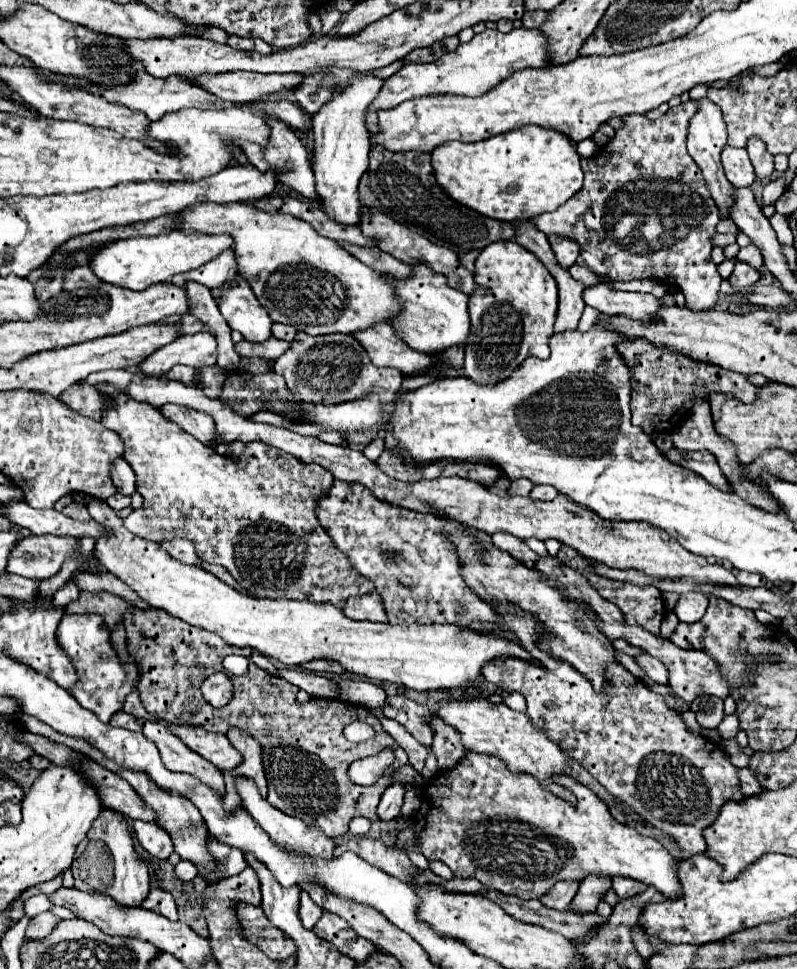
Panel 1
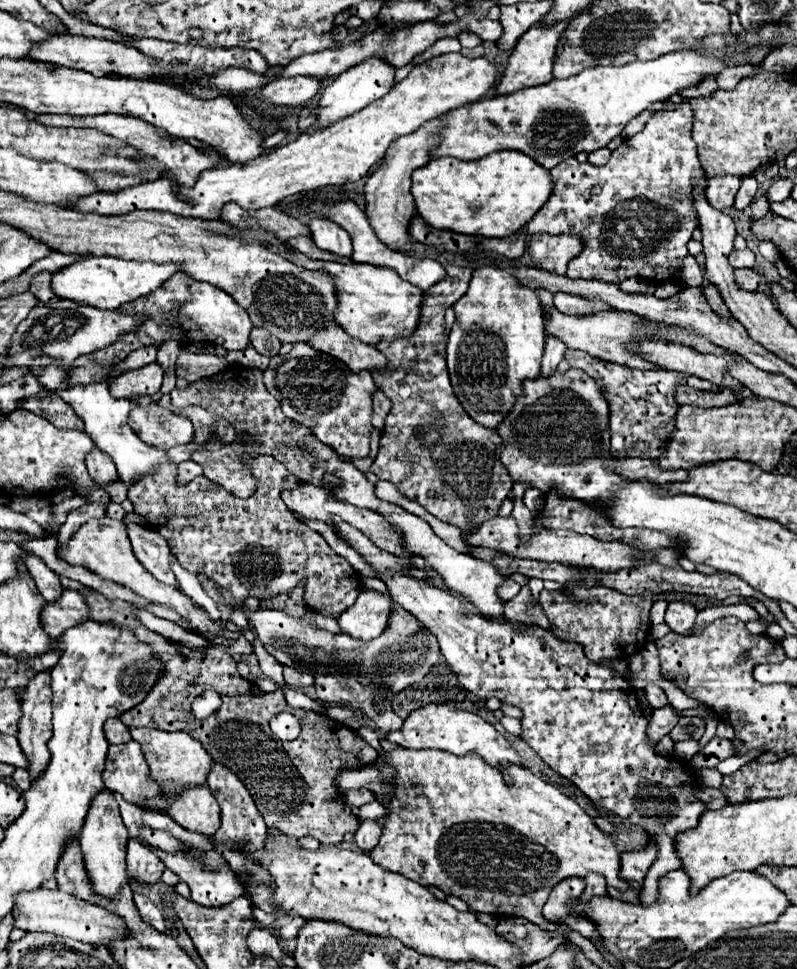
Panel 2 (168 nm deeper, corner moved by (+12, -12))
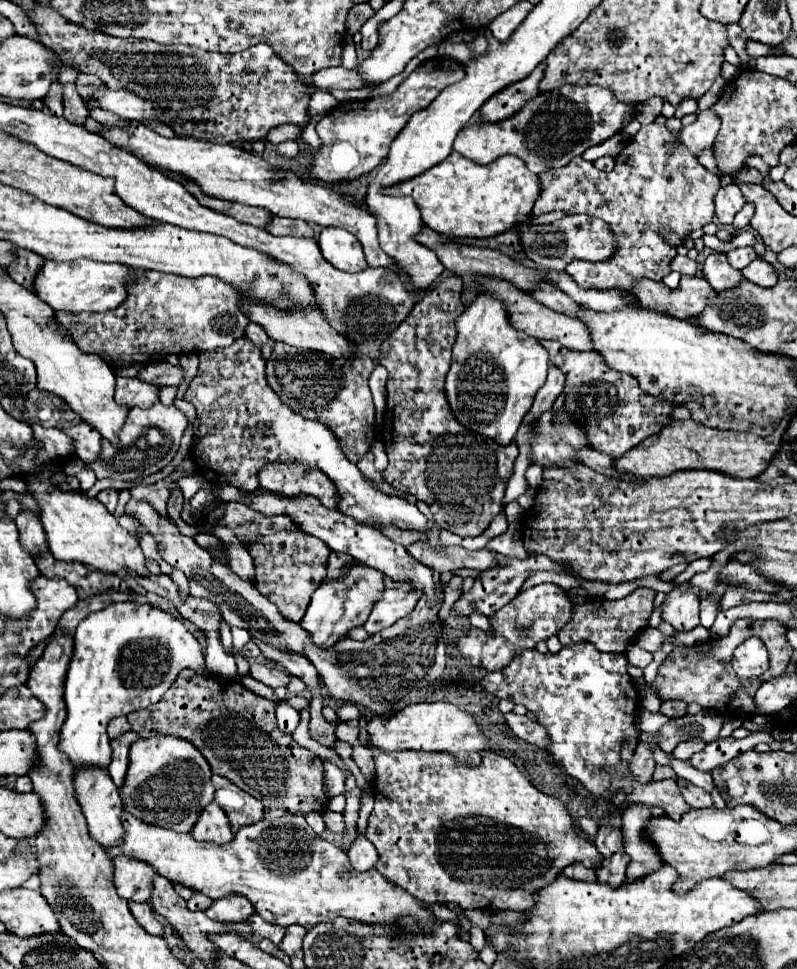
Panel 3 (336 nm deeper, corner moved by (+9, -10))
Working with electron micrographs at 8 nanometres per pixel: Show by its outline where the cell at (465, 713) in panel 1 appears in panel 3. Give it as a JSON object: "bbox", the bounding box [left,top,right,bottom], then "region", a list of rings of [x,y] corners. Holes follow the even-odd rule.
{"bbox":[364,702,488,766],"region":[[[420,702],[408,704],[394,716],[372,716],[364,730],[368,732],[368,746],[376,750],[396,752],[396,750],[424,750],[424,752],[448,752],[456,754],[456,760],[466,766],[480,764],[480,752],[486,750],[488,740],[478,728],[478,724],[466,712],[458,710],[446,702]]]}

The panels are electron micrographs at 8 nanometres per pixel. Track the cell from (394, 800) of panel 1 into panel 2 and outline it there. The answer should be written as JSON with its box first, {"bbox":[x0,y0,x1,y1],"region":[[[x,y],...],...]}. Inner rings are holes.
{"bbox":[355,820,381,852],"region":[[[363,820],[359,830],[355,832],[355,842],[359,848],[363,848],[363,852],[369,852],[377,840],[381,836],[381,826],[377,824],[377,820]]]}

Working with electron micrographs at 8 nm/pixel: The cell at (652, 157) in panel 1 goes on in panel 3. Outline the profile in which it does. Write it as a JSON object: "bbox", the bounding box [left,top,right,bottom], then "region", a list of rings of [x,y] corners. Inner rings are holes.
{"bbox":[532,110,720,290],"region":[[[714,110],[700,112],[696,122],[690,126],[684,126],[680,132],[670,132],[666,126],[658,126],[656,122],[652,122],[648,126],[642,126],[640,132],[634,136],[634,140],[624,146],[624,150],[616,158],[616,166],[612,172],[600,172],[592,162],[584,160],[582,156],[576,156],[570,164],[562,168],[552,168],[548,172],[542,172],[538,176],[540,196],[532,210],[534,216],[540,216],[552,210],[562,210],[568,214],[588,214],[588,216],[608,222],[618,240],[618,250],[608,262],[576,260],[576,262],[570,262],[564,268],[564,272],[574,282],[580,282],[580,286],[584,288],[596,286],[596,290],[608,290],[608,286],[624,286],[624,290],[632,290],[634,282],[638,282],[640,278],[662,280],[666,274],[670,274],[670,260],[676,256],[676,248],[668,246],[658,236],[658,230],[668,226],[680,238],[684,238],[686,232],[702,228],[704,224],[712,222],[714,196],[716,196],[716,190],[720,188],[720,180],[716,174],[708,172],[702,164],[698,164],[696,154],[712,146],[718,130],[720,130],[720,118]]]}

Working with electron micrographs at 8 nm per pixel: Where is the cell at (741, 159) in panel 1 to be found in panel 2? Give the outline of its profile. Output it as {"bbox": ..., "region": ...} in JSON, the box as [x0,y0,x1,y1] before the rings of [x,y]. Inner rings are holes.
{"bbox":[705,174,741,210],"region":[[[723,174],[723,176],[709,178],[709,186],[705,190],[709,204],[713,204],[715,208],[721,208],[721,210],[733,206],[739,184],[741,184],[741,178],[733,176],[733,174]]]}

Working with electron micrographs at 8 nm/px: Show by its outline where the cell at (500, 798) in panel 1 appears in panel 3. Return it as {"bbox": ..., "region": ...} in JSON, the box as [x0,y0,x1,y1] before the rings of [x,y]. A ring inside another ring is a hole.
{"bbox":[366,750,602,912],"region":[[[374,750],[374,762],[376,762],[376,778],[374,778],[374,810],[370,814],[368,820],[368,830],[366,830],[366,838],[376,846],[378,850],[378,864],[376,870],[380,874],[384,874],[384,878],[388,878],[390,882],[396,882],[400,888],[408,890],[412,896],[420,898],[422,902],[434,904],[458,904],[460,908],[480,908],[486,912],[496,912],[496,910],[518,910],[518,912],[526,912],[534,906],[532,894],[538,892],[540,888],[552,884],[556,880],[556,876],[570,864],[582,862],[584,866],[590,868],[598,868],[602,862],[602,854],[596,850],[596,846],[584,838],[580,838],[574,828],[572,822],[574,818],[570,816],[568,808],[554,796],[548,796],[544,792],[540,792],[538,788],[534,788],[522,774],[513,760],[496,754],[495,752],[486,750],[481,753],[482,762],[480,766],[462,766],[456,762],[456,758],[452,754],[444,754],[444,752],[416,752],[416,750],[406,750],[406,752],[392,752],[392,754],[384,754]]]}

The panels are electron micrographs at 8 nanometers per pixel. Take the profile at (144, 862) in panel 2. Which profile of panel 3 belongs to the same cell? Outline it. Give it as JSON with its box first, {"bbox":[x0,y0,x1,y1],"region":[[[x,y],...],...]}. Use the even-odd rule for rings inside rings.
{"bbox":[114,856,156,902],"region":[[[118,856],[114,862],[114,878],[116,890],[120,898],[128,902],[148,902],[152,894],[152,880],[156,876],[154,868],[146,862]]]}

